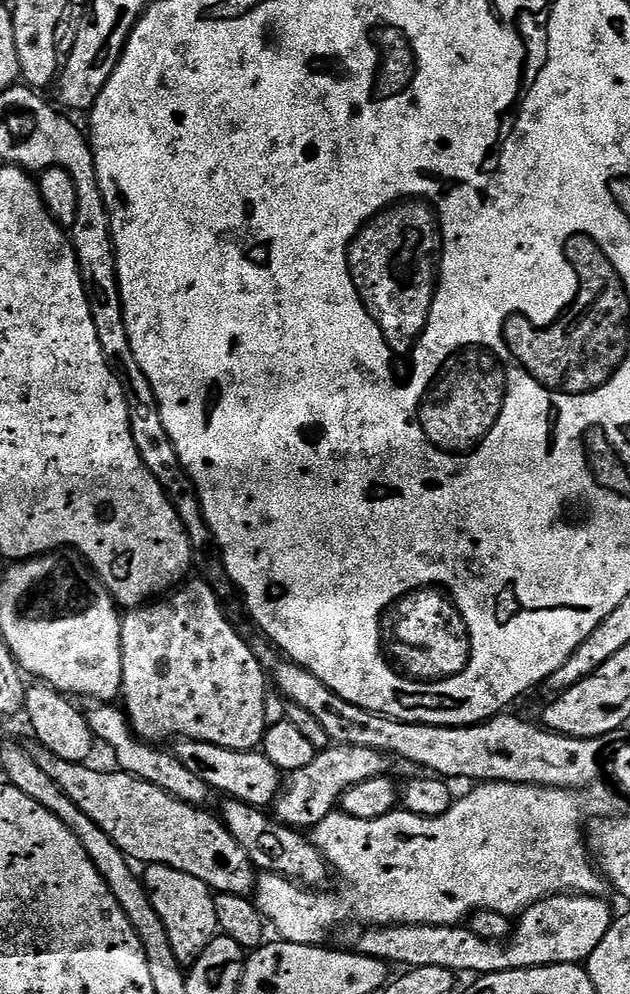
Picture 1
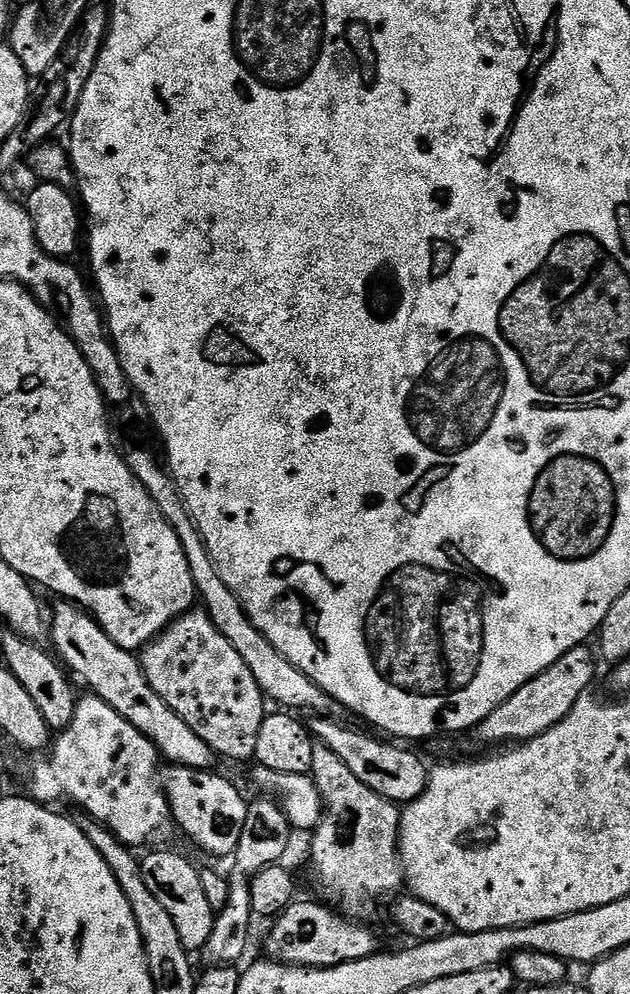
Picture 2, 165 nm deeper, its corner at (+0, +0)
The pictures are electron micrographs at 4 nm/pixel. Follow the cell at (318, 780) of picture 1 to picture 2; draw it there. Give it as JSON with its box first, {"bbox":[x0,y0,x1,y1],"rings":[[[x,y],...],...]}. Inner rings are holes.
{"bbox":[202,798,290,966],"rings":[[[272,798],[264,800],[252,800],[246,814],[246,824],[242,829],[242,836],[231,861],[232,872],[228,876],[230,882],[230,898],[224,909],[216,913],[214,930],[210,930],[210,938],[206,938],[206,946],[202,949],[205,965],[208,966],[232,966],[244,956],[248,943],[252,940],[252,879],[262,869],[272,864],[281,863],[285,858],[284,851],[288,848],[288,832],[290,825],[288,816],[279,803]]]}

